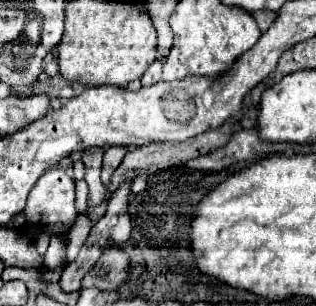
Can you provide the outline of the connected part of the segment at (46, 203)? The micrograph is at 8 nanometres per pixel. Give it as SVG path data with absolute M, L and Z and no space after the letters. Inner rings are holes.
M52 168L48 170L30 190L24 216L28 224L72 224L76 218L74 212L74 180L62 170L62 168Z

